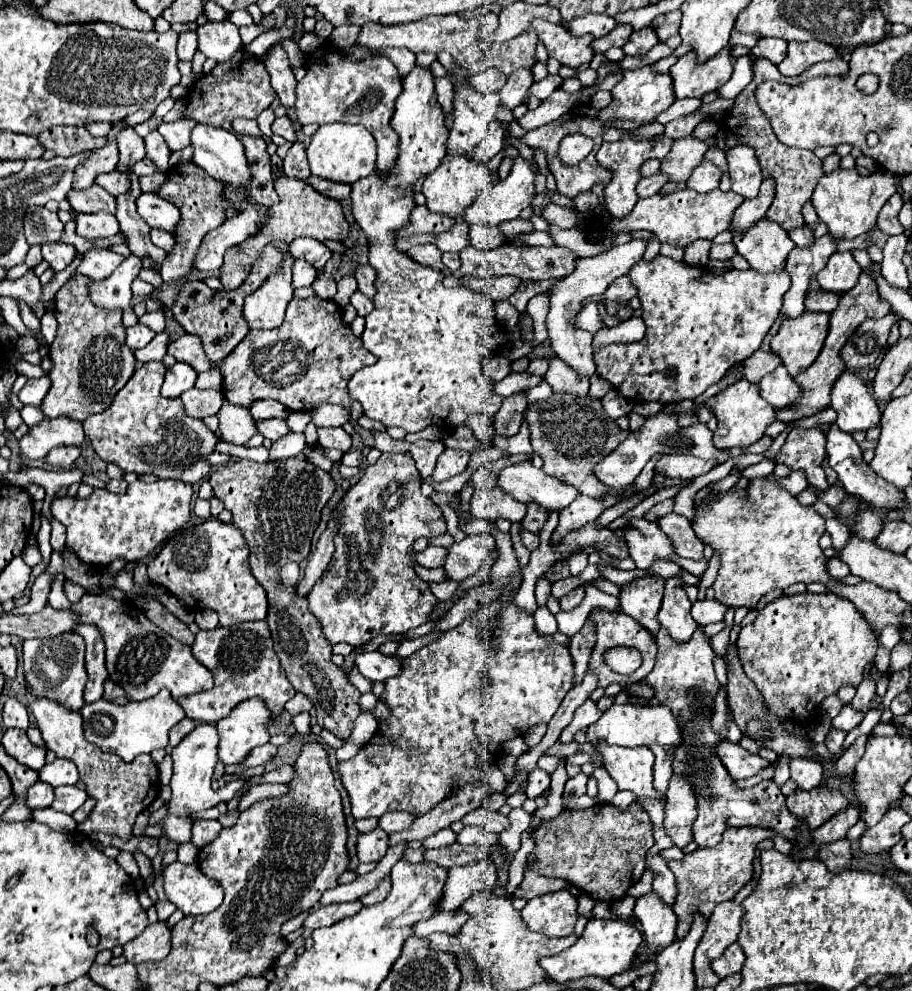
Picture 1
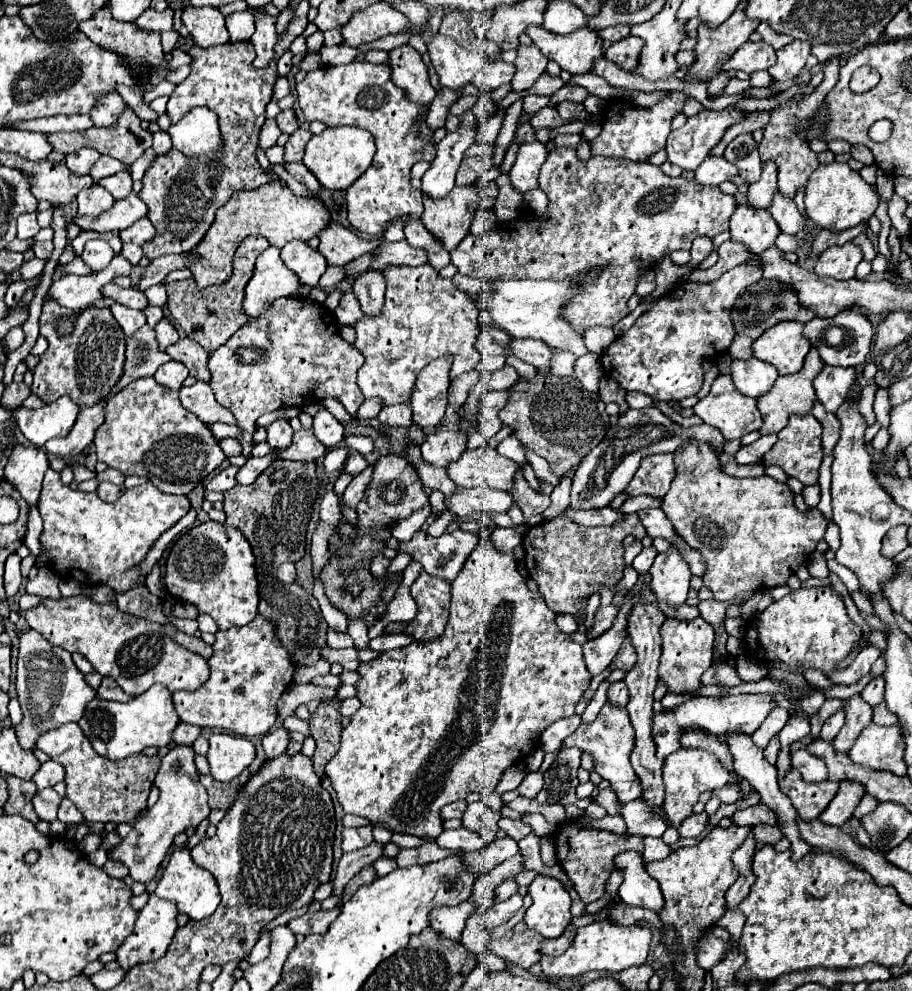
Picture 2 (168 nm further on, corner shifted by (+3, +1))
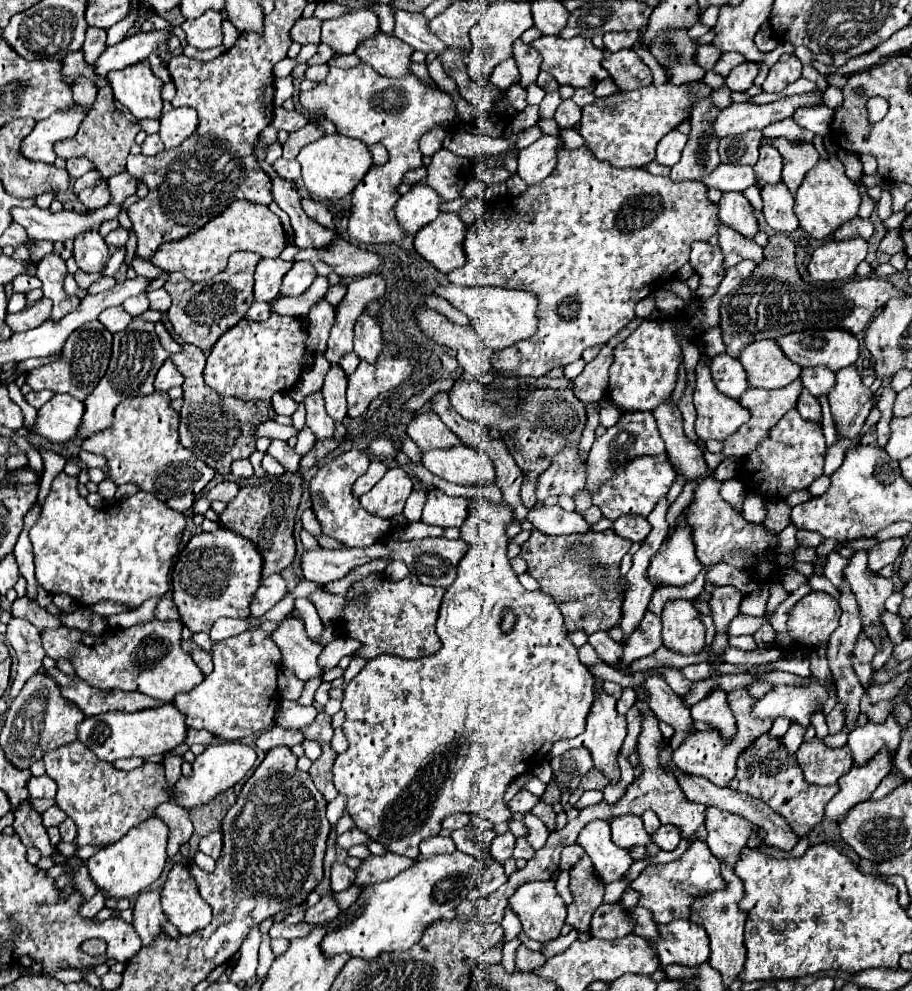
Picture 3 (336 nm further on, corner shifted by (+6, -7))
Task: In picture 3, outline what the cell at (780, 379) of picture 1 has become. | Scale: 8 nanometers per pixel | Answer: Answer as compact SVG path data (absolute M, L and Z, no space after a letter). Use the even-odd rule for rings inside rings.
M720 354L712 358L712 378L720 392L726 396L738 400L742 392L750 390L750 382L746 376L746 370L742 368L740 360L734 360L728 354Z

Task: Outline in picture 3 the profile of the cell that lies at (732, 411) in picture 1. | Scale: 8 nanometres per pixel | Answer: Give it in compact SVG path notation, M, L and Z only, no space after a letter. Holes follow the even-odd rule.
M702 364L696 368L696 390L694 390L694 406L696 406L696 434L702 440L726 440L730 438L746 420L750 420L750 412L742 408L742 404L734 398L718 392L710 370Z

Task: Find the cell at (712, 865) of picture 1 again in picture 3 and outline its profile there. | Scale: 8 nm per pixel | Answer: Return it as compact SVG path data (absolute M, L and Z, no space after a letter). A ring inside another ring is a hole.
M694 840L692 846L670 864L650 864L642 870L642 874L632 882L632 888L640 892L640 904L654 914L658 924L670 924L676 918L690 918L690 902L698 896L706 896L710 892L726 888L726 880L720 876L720 860L710 852L706 842Z

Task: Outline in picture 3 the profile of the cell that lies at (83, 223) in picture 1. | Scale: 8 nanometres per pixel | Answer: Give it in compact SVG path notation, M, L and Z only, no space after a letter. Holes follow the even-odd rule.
M106 182L98 184L96 188L86 188L82 192L78 192L78 200L84 204L84 208L94 210L94 208L102 208L106 204L110 204L110 194L106 188Z

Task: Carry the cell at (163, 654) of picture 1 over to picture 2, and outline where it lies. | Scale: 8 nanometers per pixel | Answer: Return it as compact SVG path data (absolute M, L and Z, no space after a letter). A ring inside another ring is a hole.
M85 596L43 600L41 606L25 612L27 624L37 630L49 644L67 652L83 654L95 672L113 678L127 694L139 696L153 684L163 684L169 692L197 690L209 678L209 664L205 658L189 652L173 642L167 634L159 634L163 624L125 614L115 602L95 604Z

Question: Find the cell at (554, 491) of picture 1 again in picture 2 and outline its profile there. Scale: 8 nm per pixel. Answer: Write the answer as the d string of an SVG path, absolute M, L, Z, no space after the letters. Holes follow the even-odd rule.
M483 444L479 448L467 448L459 460L447 464L447 474L457 486L489 486L499 490L509 490L513 486L513 476L519 464L505 460L495 448Z

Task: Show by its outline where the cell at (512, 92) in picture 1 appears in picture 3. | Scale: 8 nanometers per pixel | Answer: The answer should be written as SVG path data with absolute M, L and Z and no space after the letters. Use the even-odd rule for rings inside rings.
M516 40L514 42L514 60L520 70L520 86L528 88L538 78L538 72L540 72L538 66L542 62L542 56L530 44L522 44L520 40Z

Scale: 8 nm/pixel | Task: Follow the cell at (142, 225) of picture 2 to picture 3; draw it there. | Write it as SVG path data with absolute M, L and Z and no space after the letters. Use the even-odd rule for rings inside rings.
M118 226L114 232L110 232L110 234L106 236L106 244L116 246L116 248L124 248L126 242L128 242L128 238L130 238L130 230Z

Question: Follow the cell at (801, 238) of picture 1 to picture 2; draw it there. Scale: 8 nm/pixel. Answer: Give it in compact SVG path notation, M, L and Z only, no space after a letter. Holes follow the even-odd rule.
M779 190L773 196L769 212L775 218L775 222L779 224L781 232L785 232L785 234L797 234L805 226L805 218L799 212L799 208L795 206L793 198L783 196Z

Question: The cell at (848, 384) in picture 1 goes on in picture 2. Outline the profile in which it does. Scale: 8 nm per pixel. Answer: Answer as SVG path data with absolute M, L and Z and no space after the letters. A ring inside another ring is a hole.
M823 366L821 372L813 380L813 388L817 392L817 400L829 412L837 412L837 408L845 402L849 388L853 386L857 374L853 368L833 368Z

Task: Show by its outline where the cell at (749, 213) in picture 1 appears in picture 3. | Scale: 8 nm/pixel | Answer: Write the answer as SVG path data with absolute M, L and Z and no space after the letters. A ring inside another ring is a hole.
M762 142L760 144L760 158L754 166L756 178L758 178L758 188L764 188L766 184L776 184L780 182L780 174L782 174L782 156L776 148L772 148L770 144Z

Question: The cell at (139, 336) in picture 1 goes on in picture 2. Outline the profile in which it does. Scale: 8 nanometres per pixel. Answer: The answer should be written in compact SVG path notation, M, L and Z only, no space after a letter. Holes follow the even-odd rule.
M113 304L113 308L109 308L109 310L111 310L113 318L119 322L119 326L123 328L125 336L129 336L131 332L135 332L137 328L141 328L145 324L145 316L139 310L131 310L121 304Z

